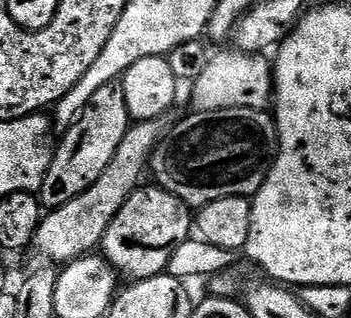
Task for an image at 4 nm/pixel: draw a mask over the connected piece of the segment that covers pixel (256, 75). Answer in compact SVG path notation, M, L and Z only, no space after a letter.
M229 49L211 54L208 69L192 84L198 111L256 109L270 111L274 101L274 65L265 54Z

